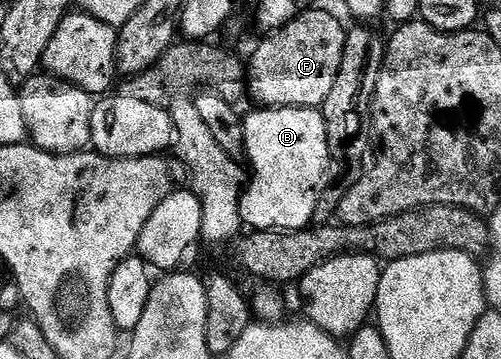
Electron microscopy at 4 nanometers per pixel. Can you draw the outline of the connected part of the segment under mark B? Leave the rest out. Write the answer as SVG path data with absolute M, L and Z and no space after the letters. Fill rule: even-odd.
M313 107L255 109L243 123L243 143L247 146L248 161L255 166L255 180L245 187L245 197L239 201L239 212L244 224L256 231L285 232L310 228L319 195L329 183L327 170L333 167L321 111Z

